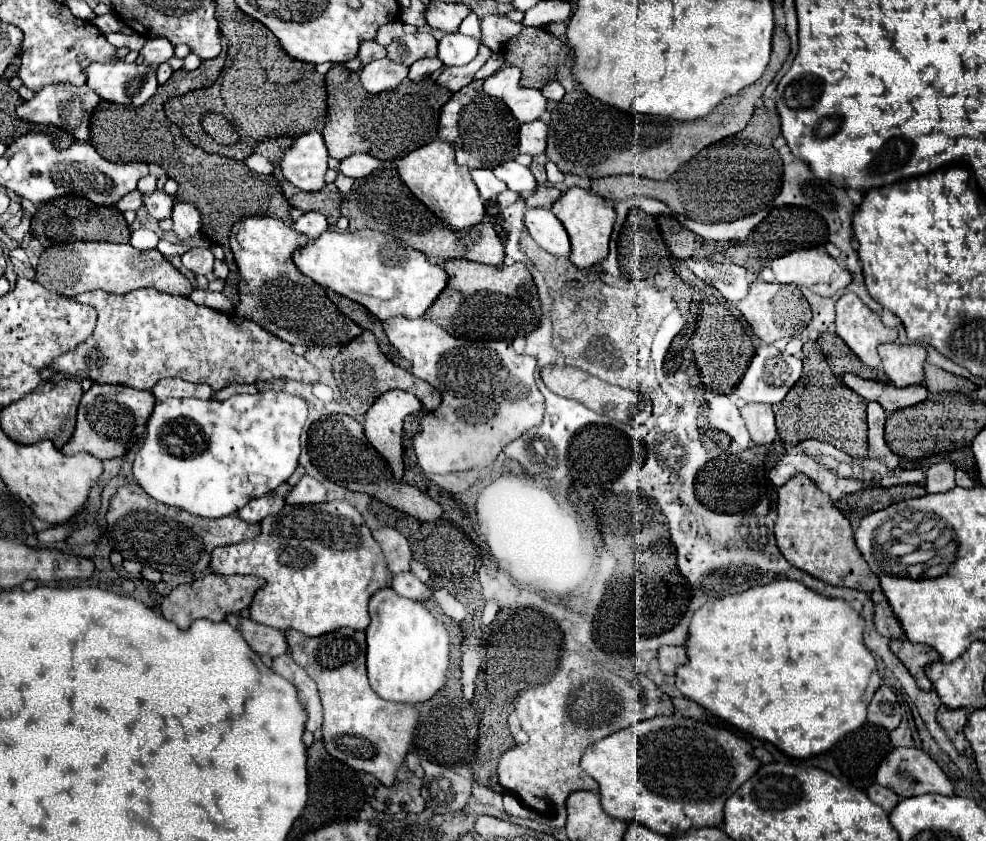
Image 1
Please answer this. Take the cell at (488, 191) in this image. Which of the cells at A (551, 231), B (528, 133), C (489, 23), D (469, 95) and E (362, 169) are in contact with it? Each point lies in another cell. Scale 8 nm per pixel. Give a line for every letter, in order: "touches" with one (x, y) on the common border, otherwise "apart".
A: apart
B: apart
C: apart
D: touches (481, 167)
E: apart

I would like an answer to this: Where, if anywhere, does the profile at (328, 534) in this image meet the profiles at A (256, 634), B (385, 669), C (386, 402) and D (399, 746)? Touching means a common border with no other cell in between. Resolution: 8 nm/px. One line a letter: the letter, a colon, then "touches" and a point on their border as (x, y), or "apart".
A: touches (266, 625)
B: touches (368, 602)
C: apart
D: touches (323, 633)

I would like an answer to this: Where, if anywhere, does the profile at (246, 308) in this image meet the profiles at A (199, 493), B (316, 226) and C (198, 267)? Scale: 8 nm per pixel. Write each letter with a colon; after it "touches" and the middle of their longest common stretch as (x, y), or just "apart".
A: apart
B: touches (297, 231)
C: apart

